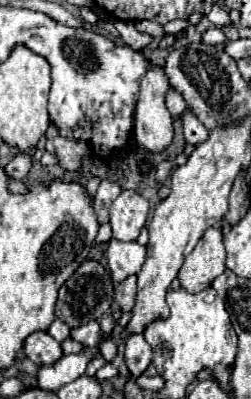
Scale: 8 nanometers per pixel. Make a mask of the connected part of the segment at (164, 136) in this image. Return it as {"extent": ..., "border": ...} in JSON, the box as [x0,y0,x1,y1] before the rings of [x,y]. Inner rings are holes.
{"extent":[134,65,174,153],"border":[[[158,65],[142,77],[140,99],[136,107],[134,139],[142,149],[150,153],[162,153],[174,137],[172,115],[168,113],[164,103],[168,87],[170,85],[166,81],[166,75]]]}

